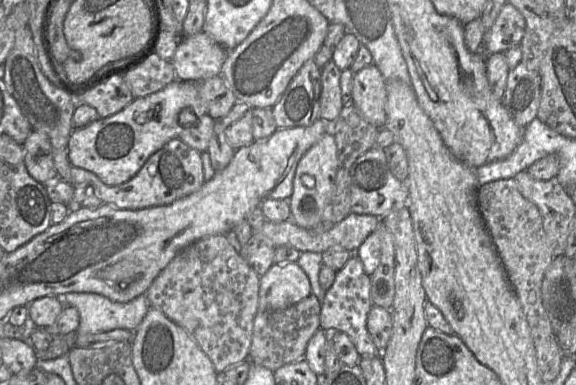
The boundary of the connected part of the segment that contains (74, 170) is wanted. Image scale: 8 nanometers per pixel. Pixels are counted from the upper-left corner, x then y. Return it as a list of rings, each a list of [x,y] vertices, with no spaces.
[[[174,138],[166,143],[147,159],[135,176],[117,186],[104,184],[98,176],[83,168],[72,166],[70,171],[70,184],[73,186],[88,183],[94,187],[95,194],[103,204],[130,210],[171,204],[175,200],[196,192],[204,182],[200,153],[179,138]]]

